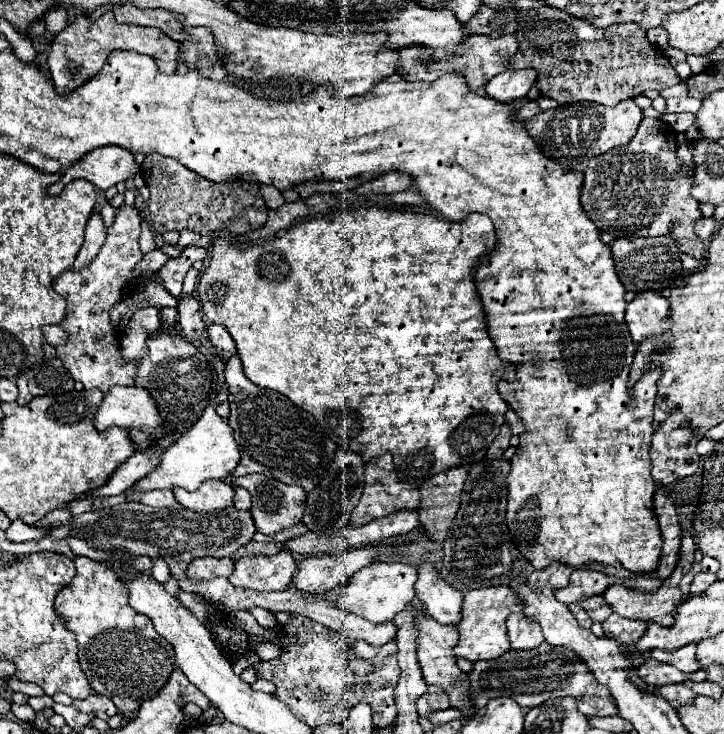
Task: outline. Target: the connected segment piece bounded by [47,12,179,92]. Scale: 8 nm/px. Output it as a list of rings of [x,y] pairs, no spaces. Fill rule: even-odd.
[[[105,12],[101,18],[91,20],[87,14],[75,16],[51,42],[47,62],[49,70],[53,76],[53,84],[59,92],[73,90],[81,82],[89,80],[103,67],[109,54],[115,50],[135,50],[141,54],[149,54],[157,60],[159,68],[163,72],[173,72],[177,68],[177,52],[179,52],[179,42],[167,38],[159,28],[145,28],[145,26],[133,26],[133,24],[117,24],[115,16],[111,12]],[[71,62],[79,64],[77,74],[71,74]]]

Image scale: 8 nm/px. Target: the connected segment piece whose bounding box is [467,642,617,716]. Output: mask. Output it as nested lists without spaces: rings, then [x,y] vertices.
[[[543,642],[541,646],[533,650],[509,650],[507,654],[495,658],[495,660],[479,660],[473,664],[473,670],[467,674],[473,698],[473,704],[477,708],[483,708],[491,698],[509,696],[515,698],[523,708],[533,708],[543,704],[543,700],[551,698],[563,698],[563,696],[575,696],[579,702],[579,710],[585,716],[615,716],[617,708],[611,696],[607,696],[607,688],[601,684],[595,684],[595,678],[579,660],[575,660],[575,654],[567,648],[549,646]]]

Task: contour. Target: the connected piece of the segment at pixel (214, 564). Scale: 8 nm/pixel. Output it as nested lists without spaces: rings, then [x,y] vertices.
[[[199,558],[193,560],[187,568],[187,578],[191,582],[199,582],[199,580],[213,580],[219,576],[231,576],[233,572],[233,560],[215,560],[215,558]]]

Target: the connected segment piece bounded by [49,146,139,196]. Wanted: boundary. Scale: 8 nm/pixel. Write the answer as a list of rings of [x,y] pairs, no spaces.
[[[101,146],[85,154],[81,160],[71,164],[59,182],[55,182],[49,188],[51,196],[57,196],[65,184],[69,184],[75,178],[85,178],[91,184],[95,184],[101,190],[107,190],[119,182],[129,180],[139,172],[139,166],[135,162],[135,156],[119,146]]]

